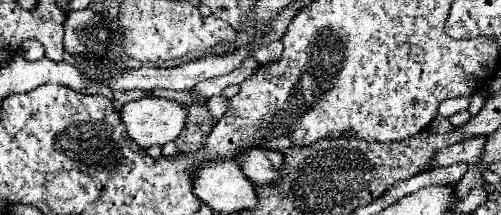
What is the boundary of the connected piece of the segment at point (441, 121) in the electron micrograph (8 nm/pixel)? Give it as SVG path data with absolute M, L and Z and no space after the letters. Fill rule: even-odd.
M438 114L433 122L431 122L430 129L433 133L447 134L454 130L454 127L450 124L447 118Z

